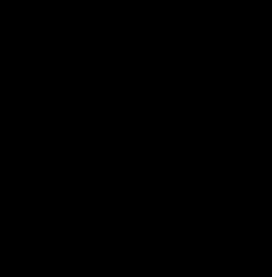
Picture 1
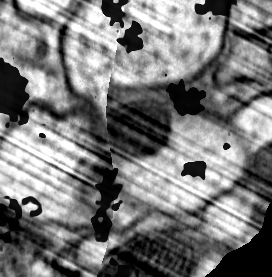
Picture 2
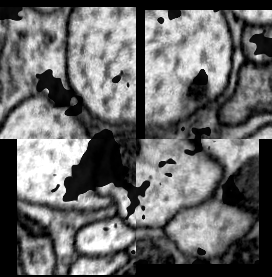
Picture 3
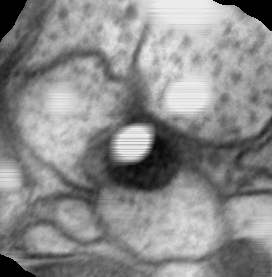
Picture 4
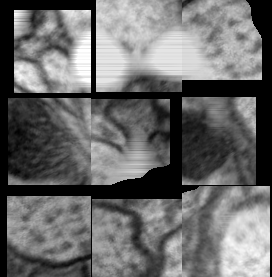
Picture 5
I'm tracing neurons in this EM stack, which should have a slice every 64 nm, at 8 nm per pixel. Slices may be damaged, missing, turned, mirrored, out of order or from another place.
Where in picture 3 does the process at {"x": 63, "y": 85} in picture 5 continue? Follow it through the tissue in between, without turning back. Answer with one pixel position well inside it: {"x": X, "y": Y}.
{"x": 104, "y": 237}

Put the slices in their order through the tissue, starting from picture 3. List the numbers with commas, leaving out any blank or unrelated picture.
3, 4, 2, 5

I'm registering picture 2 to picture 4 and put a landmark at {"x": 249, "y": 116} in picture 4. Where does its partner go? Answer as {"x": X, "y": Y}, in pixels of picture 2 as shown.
{"x": 204, "y": 39}

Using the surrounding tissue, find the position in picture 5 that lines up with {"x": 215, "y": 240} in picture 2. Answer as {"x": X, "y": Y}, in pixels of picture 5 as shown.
{"x": 81, "y": 172}

